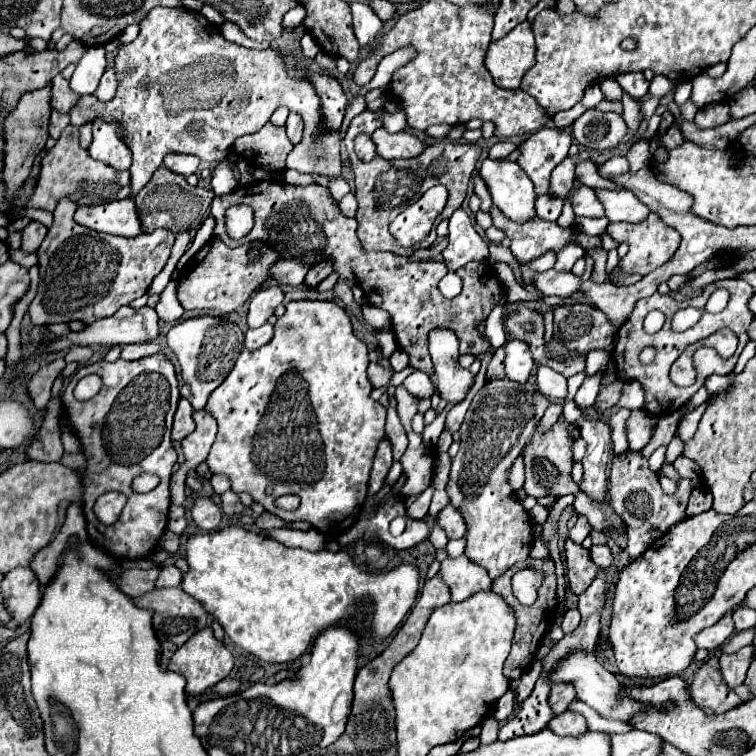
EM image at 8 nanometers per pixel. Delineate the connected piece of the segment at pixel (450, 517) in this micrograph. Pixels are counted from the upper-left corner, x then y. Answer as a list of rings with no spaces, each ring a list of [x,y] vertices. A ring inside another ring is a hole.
[[[447,505],[439,515],[437,515],[437,523],[447,531],[449,539],[457,539],[463,537],[467,533],[467,525],[463,521],[463,515],[459,509],[455,509],[453,505]]]

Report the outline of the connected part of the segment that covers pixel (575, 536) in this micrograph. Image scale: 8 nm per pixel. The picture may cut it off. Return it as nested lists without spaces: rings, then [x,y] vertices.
[[[579,515],[577,523],[569,529],[569,539],[571,539],[573,543],[583,543],[583,539],[585,539],[589,533],[591,533],[589,521],[587,521],[583,515]]]

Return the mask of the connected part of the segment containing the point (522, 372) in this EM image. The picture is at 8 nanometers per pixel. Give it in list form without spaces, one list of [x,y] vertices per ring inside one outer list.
[[[509,341],[505,345],[505,351],[507,351],[507,357],[505,357],[507,379],[525,383],[533,369],[533,357],[531,357],[529,345],[523,341]]]

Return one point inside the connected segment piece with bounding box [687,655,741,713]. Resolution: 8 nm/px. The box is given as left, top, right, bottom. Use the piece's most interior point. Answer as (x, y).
(708, 689)

